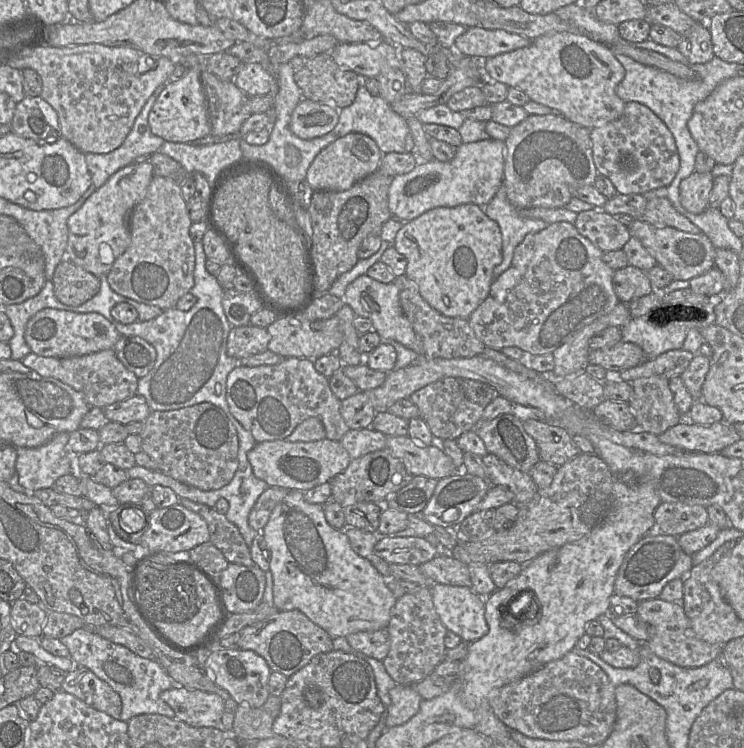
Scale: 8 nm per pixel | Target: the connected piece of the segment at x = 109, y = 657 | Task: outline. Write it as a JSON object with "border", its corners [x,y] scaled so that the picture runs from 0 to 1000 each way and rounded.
{"border":[[[122,838],[106,840],[79,856],[91,866],[102,890],[120,894],[159,926],[164,937],[160,963],[172,965],[176,960],[191,955],[215,955],[235,960],[234,951],[215,929],[237,914],[210,882],[183,876],[172,866],[136,852]]]}

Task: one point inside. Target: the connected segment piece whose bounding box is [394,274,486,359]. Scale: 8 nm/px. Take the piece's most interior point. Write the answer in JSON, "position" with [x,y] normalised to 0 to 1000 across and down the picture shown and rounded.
{"position":[599,451]}

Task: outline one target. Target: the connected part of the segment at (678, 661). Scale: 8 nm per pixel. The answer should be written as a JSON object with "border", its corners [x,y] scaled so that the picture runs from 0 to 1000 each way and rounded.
{"border":[[[888,799],[867,802],[859,805],[855,822],[872,837],[874,853],[868,860],[862,861],[867,862],[875,873],[886,880],[918,893],[941,892],[958,882],[969,881],[970,866],[973,862],[956,861],[931,850],[926,828],[923,826],[914,805],[897,805]]]}

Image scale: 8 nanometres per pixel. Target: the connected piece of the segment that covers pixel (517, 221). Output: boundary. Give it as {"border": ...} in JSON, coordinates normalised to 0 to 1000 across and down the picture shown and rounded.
{"border":[[[675,246],[661,267],[647,277],[652,286],[664,294],[675,313],[675,350],[663,361],[667,373],[681,361],[690,348],[692,332],[714,311],[734,305],[737,298],[699,287],[699,279],[692,277],[683,266],[680,251]]]}

